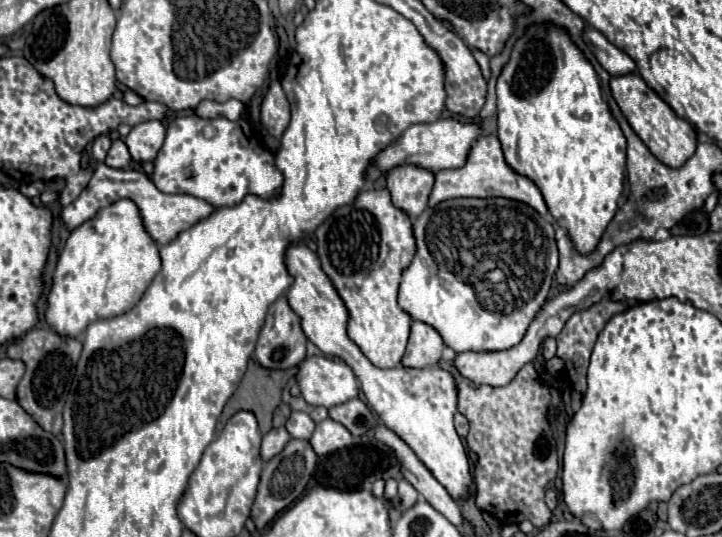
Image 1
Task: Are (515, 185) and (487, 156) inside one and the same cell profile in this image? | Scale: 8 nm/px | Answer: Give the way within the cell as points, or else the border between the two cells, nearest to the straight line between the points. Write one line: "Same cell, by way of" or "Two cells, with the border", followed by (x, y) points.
Same cell, by way of (496, 180)

